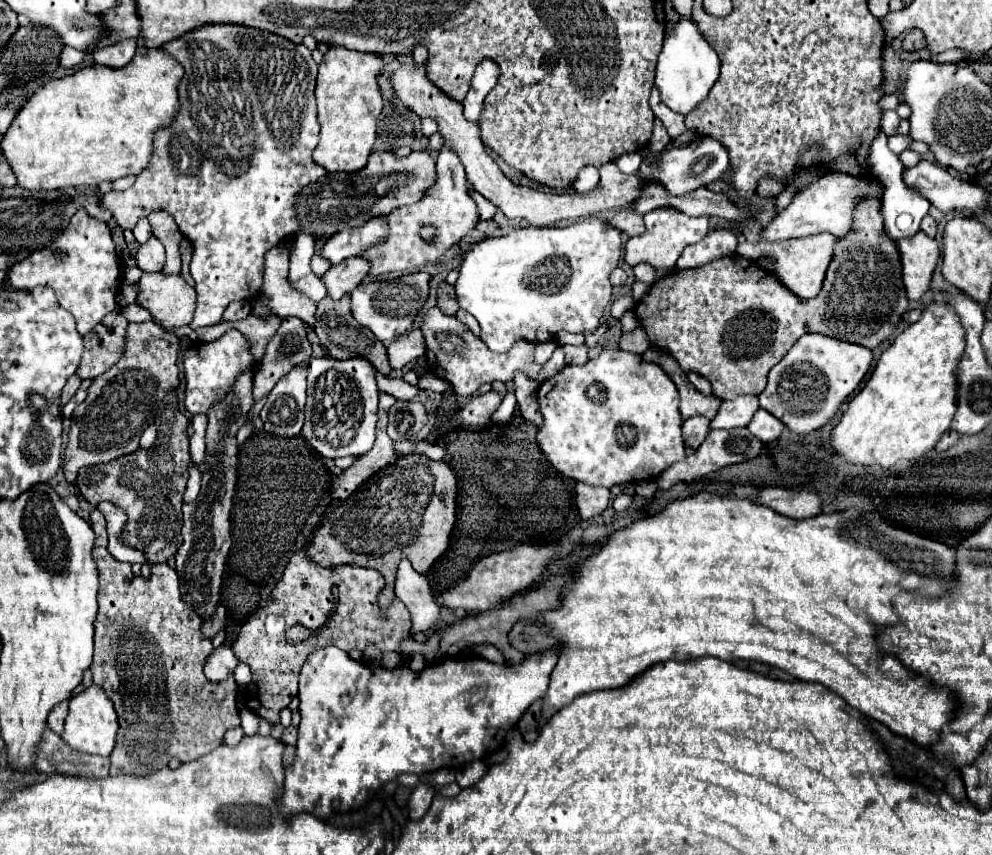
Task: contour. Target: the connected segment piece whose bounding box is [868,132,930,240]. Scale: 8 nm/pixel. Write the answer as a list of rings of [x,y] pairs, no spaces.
[[[880,132],[876,136],[876,140],[872,142],[872,148],[870,148],[870,158],[868,158],[868,166],[872,170],[874,176],[878,176],[886,188],[884,192],[884,198],[882,198],[882,204],[884,204],[884,226],[886,226],[886,232],[890,238],[894,240],[900,240],[900,238],[906,238],[906,236],[914,236],[918,230],[920,230],[920,220],[928,214],[928,208],[930,208],[930,202],[920,196],[914,188],[906,186],[904,182],[904,170],[906,166],[900,162],[898,154],[894,154],[888,144],[886,144],[886,134]]]

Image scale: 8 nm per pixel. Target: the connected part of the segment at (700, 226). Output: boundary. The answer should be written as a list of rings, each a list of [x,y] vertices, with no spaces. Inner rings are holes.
[[[656,208],[642,216],[646,224],[646,232],[642,236],[634,236],[624,246],[624,260],[630,266],[636,266],[640,262],[646,262],[654,268],[672,268],[676,266],[676,260],[680,252],[698,240],[702,240],[708,234],[708,216],[704,218],[690,218],[674,208]]]

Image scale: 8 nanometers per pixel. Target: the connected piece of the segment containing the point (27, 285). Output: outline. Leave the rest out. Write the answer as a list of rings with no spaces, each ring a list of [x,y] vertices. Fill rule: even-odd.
[[[78,210],[72,216],[70,226],[50,248],[32,252],[26,260],[10,266],[8,278],[10,284],[22,292],[32,290],[34,286],[52,286],[58,304],[74,316],[78,332],[84,336],[102,320],[102,316],[118,308],[114,302],[116,290],[120,288],[118,272],[120,262],[106,222],[92,218],[86,210]]]

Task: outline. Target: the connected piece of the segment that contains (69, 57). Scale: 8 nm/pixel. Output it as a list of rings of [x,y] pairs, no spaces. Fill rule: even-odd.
[[[64,48],[62,50],[62,56],[60,56],[60,66],[62,68],[74,68],[74,66],[80,66],[82,60],[84,60],[84,54],[80,50]]]

